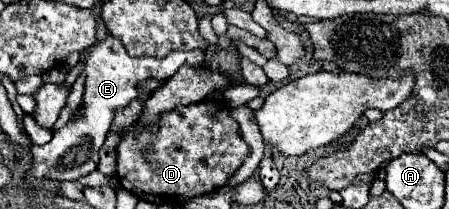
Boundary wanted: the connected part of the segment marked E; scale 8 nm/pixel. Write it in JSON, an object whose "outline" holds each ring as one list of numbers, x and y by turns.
{"outline":[[108,34,104,40,96,42,94,46,80,52,86,56,80,78,84,78,84,94,82,104,76,110,76,114,68,120,64,128,54,132,52,140,44,146,34,146,30,150,32,156,32,170,28,176,32,178,48,178,48,180,78,180,98,166,98,152,106,140,106,134,110,130,110,124,114,122,114,112,126,108,130,100,136,100,140,96,142,84,148,80,164,82,170,78,180,66,194,66,198,68,204,62,206,50,190,50,180,52,174,50,166,58,132,58,124,48,122,42]]}

